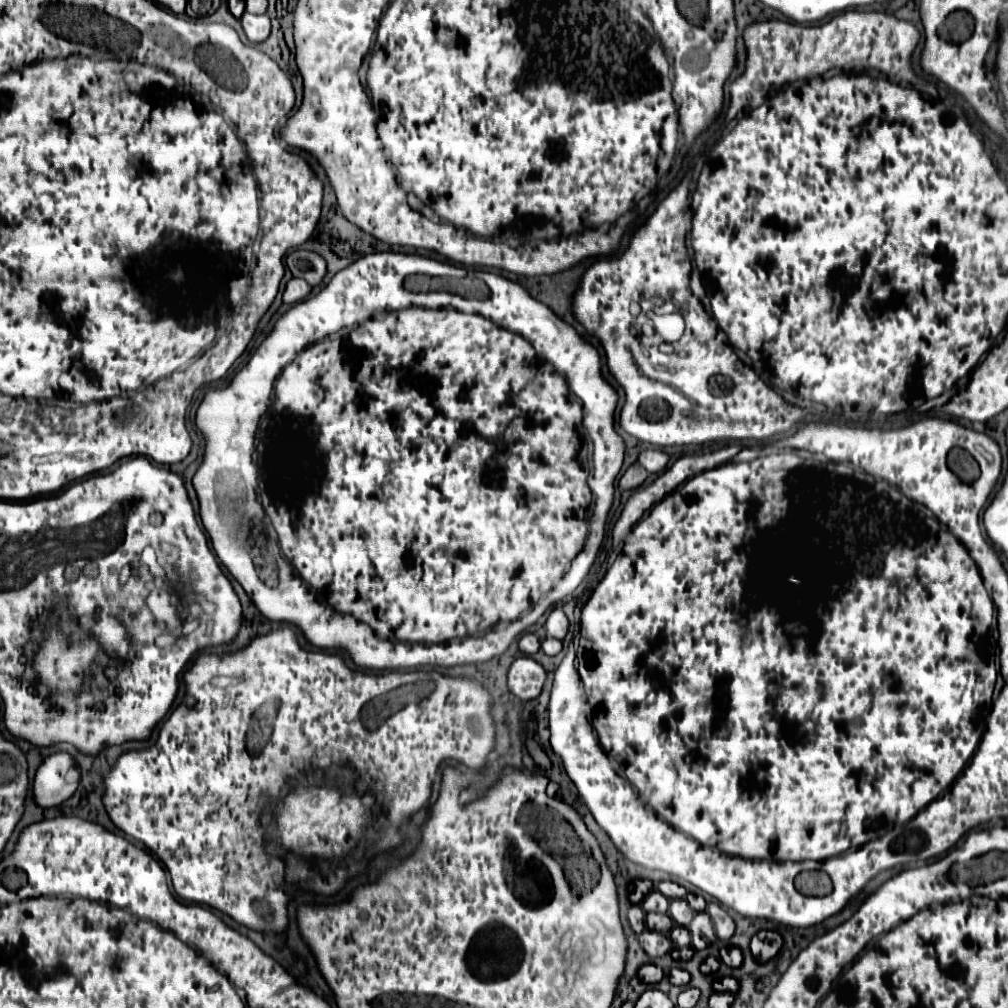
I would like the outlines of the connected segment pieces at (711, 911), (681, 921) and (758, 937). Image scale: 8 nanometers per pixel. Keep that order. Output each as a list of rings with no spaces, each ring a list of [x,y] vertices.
[[[707,904],[705,912],[711,916],[713,926],[715,926],[715,934],[719,940],[729,940],[735,932],[735,922],[731,920],[731,916],[719,906],[719,904]]]
[[[685,898],[671,900],[667,914],[669,914],[671,920],[673,920],[675,924],[679,924],[679,926],[687,926],[687,922],[691,922],[691,918],[693,918],[693,910],[689,908],[689,904],[687,904]]]
[[[761,930],[751,938],[751,952],[757,962],[763,962],[763,952],[767,958],[773,958],[781,948],[781,936],[775,930]]]

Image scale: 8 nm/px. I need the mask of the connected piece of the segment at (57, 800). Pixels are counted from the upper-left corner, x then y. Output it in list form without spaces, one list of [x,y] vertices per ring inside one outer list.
[[[55,752],[35,774],[33,796],[39,806],[51,808],[67,800],[79,786],[79,768],[69,752]]]

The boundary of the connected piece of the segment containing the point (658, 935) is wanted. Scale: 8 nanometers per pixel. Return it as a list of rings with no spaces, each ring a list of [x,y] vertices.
[[[643,930],[639,934],[639,942],[641,942],[641,948],[651,956],[651,958],[657,958],[657,956],[663,956],[671,950],[671,940],[667,934],[663,932],[653,932],[653,930]]]

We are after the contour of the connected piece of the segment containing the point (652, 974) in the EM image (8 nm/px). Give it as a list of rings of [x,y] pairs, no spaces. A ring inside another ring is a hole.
[[[643,964],[639,968],[639,978],[645,984],[655,984],[655,982],[659,982],[663,978],[663,970],[657,964]]]

